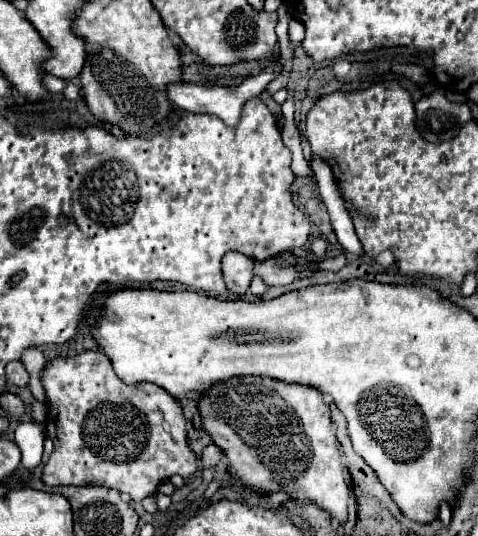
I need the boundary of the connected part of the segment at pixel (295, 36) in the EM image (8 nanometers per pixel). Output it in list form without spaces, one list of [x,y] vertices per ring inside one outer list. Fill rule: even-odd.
[[[291,18],[288,29],[292,47],[298,47],[304,39],[304,25],[302,25],[302,22],[298,22],[298,19]]]

